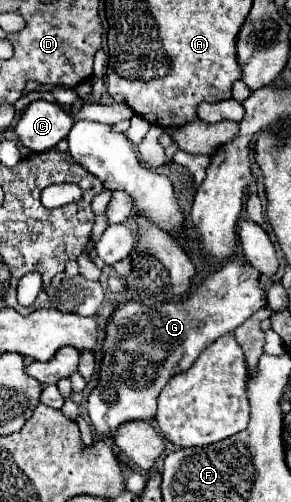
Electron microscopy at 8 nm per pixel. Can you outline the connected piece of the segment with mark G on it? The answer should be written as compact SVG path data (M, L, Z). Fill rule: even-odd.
M231 260L219 272L211 274L185 304L161 302L161 304L145 306L139 302L127 302L119 310L115 310L113 318L107 324L101 378L99 378L97 388L89 396L89 418L93 420L95 434L101 440L111 440L115 438L117 430L125 422L153 420L157 412L157 396L161 394L165 384L175 374L185 372L211 342L215 342L219 336L227 332L233 332L261 306L265 306L265 294L259 284L259 272L255 272L255 268L251 268L249 264Z

